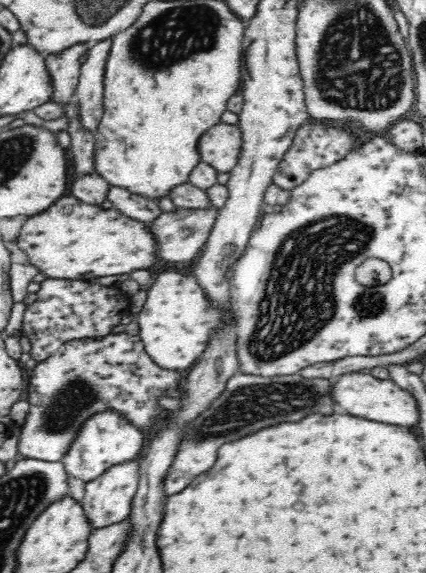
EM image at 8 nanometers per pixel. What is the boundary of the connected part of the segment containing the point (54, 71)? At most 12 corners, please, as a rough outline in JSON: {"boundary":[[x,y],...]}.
{"boundary":[[74,43],[45,56],[54,82],[52,101],[75,97],[80,57],[89,43]]}

